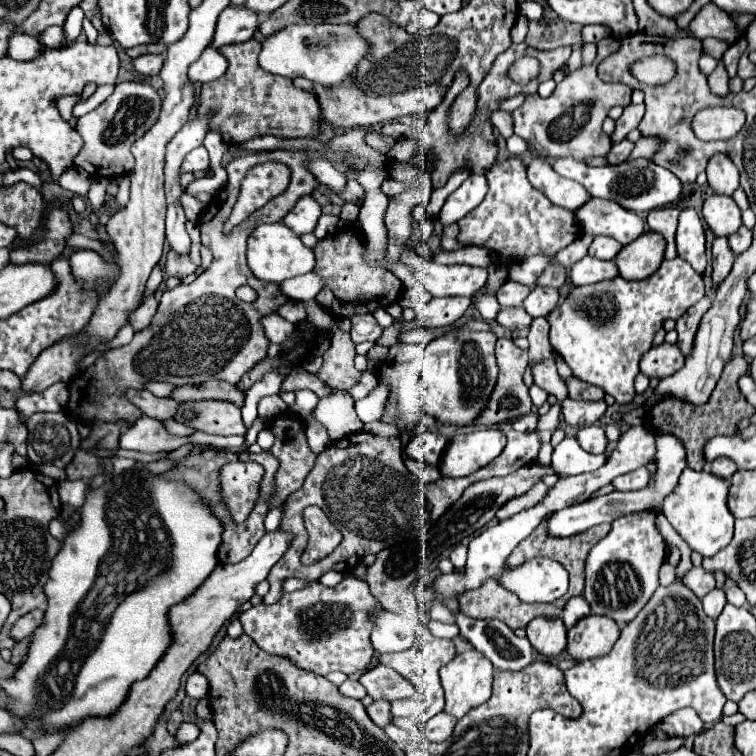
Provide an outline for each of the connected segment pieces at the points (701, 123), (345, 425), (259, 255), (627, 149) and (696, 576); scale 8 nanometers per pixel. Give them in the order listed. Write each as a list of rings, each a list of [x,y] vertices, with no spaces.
[[[733,106],[705,108],[695,115],[695,135],[699,139],[729,139],[745,125],[745,113]]]
[[[339,389],[319,399],[319,405],[313,409],[313,419],[327,429],[331,441],[339,441],[345,435],[363,431],[363,423],[355,413],[353,397]]]
[[[271,223],[271,225],[259,225],[251,233],[247,241],[247,265],[257,279],[269,283],[281,283],[285,279],[313,271],[315,257],[313,251],[305,247],[291,229],[287,229],[283,223]]]
[[[627,139],[621,141],[621,143],[617,143],[617,145],[613,145],[611,153],[607,155],[607,161],[609,163],[621,163],[621,161],[625,161],[629,157],[629,153],[633,151],[633,147],[635,147],[635,143],[627,141]]]
[[[693,567],[691,571],[687,571],[687,573],[681,577],[681,581],[683,581],[683,585],[689,587],[699,599],[701,599],[703,595],[707,595],[707,593],[715,587],[715,577],[713,577],[713,573],[705,571],[703,567]]]

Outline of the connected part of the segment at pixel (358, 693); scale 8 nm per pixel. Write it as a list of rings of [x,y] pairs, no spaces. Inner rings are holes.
[[[347,679],[345,683],[341,683],[339,693],[345,697],[353,697],[353,699],[363,699],[367,695],[367,691],[363,689],[363,685],[357,679]]]

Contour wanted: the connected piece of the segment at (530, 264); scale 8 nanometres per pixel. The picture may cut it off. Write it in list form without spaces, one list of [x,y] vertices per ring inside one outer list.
[[[527,257],[519,265],[517,281],[527,287],[535,287],[535,277],[539,277],[539,271],[543,271],[545,267],[547,267],[547,257]]]

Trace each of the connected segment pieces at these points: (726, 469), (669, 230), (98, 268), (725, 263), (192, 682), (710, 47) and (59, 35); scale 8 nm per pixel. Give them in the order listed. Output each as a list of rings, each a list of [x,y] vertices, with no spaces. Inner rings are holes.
[[[719,457],[719,459],[715,459],[715,461],[711,463],[709,471],[715,473],[715,475],[721,475],[721,477],[731,477],[731,475],[737,471],[737,465],[735,465],[735,461],[731,461],[729,457]]]
[[[677,207],[653,209],[653,211],[649,211],[649,217],[647,217],[647,225],[651,227],[651,231],[663,235],[663,239],[667,241],[665,259],[675,259],[675,257],[677,257],[677,251],[675,251],[677,217],[679,217],[679,209],[677,209]]]
[[[77,251],[77,253],[73,253],[73,257],[69,261],[71,261],[71,269],[73,269],[75,279],[83,279],[87,289],[91,289],[99,277],[107,279],[111,283],[115,281],[115,277],[119,277],[117,265],[105,263],[101,259],[101,255],[95,251]]]
[[[717,237],[713,241],[713,283],[719,285],[729,275],[733,261],[735,255],[727,245],[727,237]]]
[[[193,673],[193,675],[189,675],[189,679],[187,679],[185,691],[187,691],[187,695],[193,697],[193,699],[205,699],[205,697],[209,695],[209,681],[207,681],[201,673]]]
[[[703,39],[703,51],[705,53],[711,53],[711,55],[715,55],[717,59],[721,59],[723,57],[723,53],[727,51],[727,47],[729,47],[729,43],[727,41],[721,41],[721,39]]]
[[[45,29],[41,35],[39,35],[39,43],[47,45],[47,47],[59,47],[63,43],[63,29]]]

